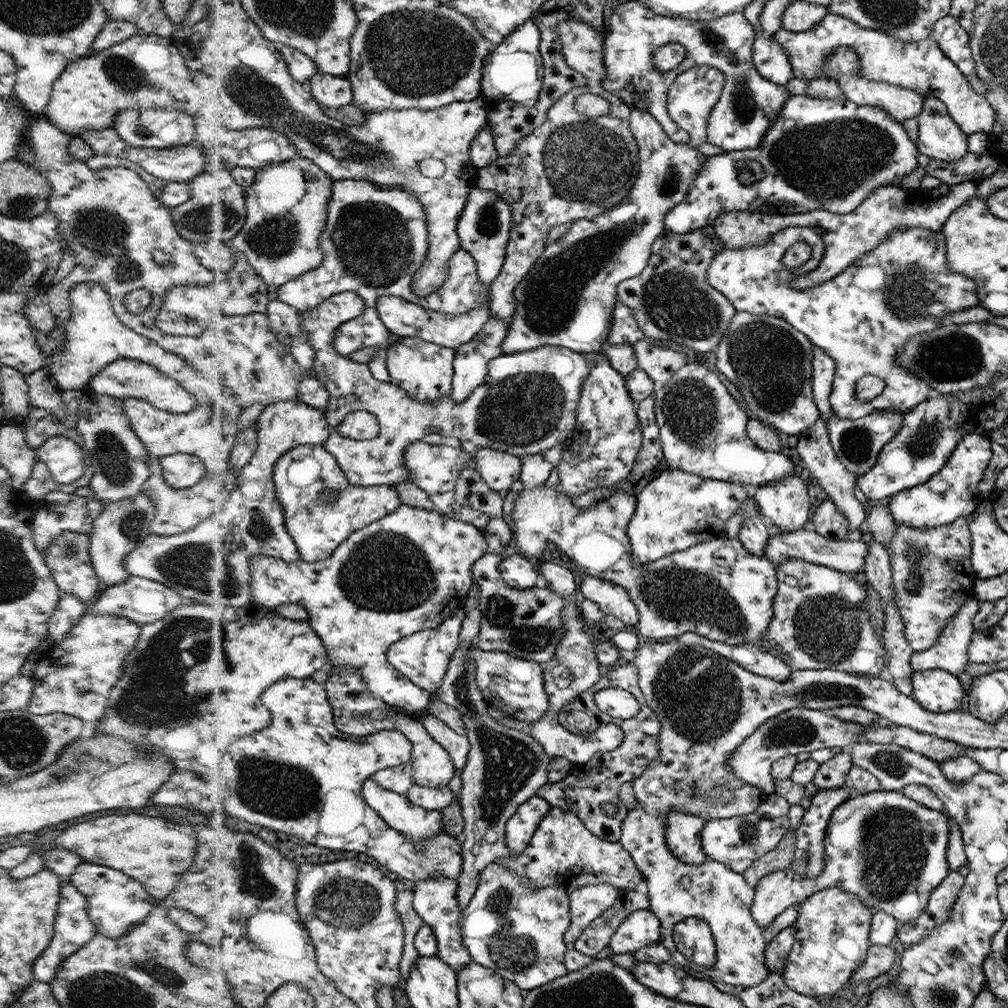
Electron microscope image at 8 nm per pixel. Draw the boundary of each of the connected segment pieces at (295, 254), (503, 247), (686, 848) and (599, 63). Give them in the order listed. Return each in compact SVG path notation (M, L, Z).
M298 156L288 162L276 163L257 169L257 179L247 190L249 217L244 230L231 245L248 256L250 264L266 282L284 286L307 272L319 269L326 259L322 250L324 229L328 225L331 200L335 190L335 177L326 172L315 160Z
M478 186L472 187L472 200L467 200L467 203L468 212L464 212L464 220L460 220L459 224L460 240L464 240L463 249L475 257L480 281L491 283L503 270L514 223L514 210L496 191Z
M669 813L665 825L666 841L673 854L687 865L700 866L706 862L701 832L703 819L683 813Z
M562 19L556 32L564 43L564 57L568 65L581 72L591 82L600 83L607 76L604 65L605 38L602 31L584 19Z

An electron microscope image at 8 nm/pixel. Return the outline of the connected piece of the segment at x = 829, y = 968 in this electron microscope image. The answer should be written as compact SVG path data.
M834 886L818 890L806 902L793 906L799 913L793 925L795 942L784 963L781 978L790 990L805 997L836 996L836 992L850 984L854 972L868 956L872 914L858 896Z

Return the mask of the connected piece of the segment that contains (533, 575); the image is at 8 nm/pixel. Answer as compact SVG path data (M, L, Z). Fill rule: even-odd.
M522 555L504 557L499 564L499 571L512 589L527 590L541 584L540 576L533 564Z

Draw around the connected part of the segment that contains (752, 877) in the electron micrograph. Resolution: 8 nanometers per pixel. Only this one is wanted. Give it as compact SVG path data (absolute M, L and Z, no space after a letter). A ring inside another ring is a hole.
M789 830L788 836L781 840L779 848L768 852L767 855L744 870L742 874L746 877L747 883L755 889L756 884L759 884L766 874L770 874L774 870L790 868L795 850L795 842L795 834Z

